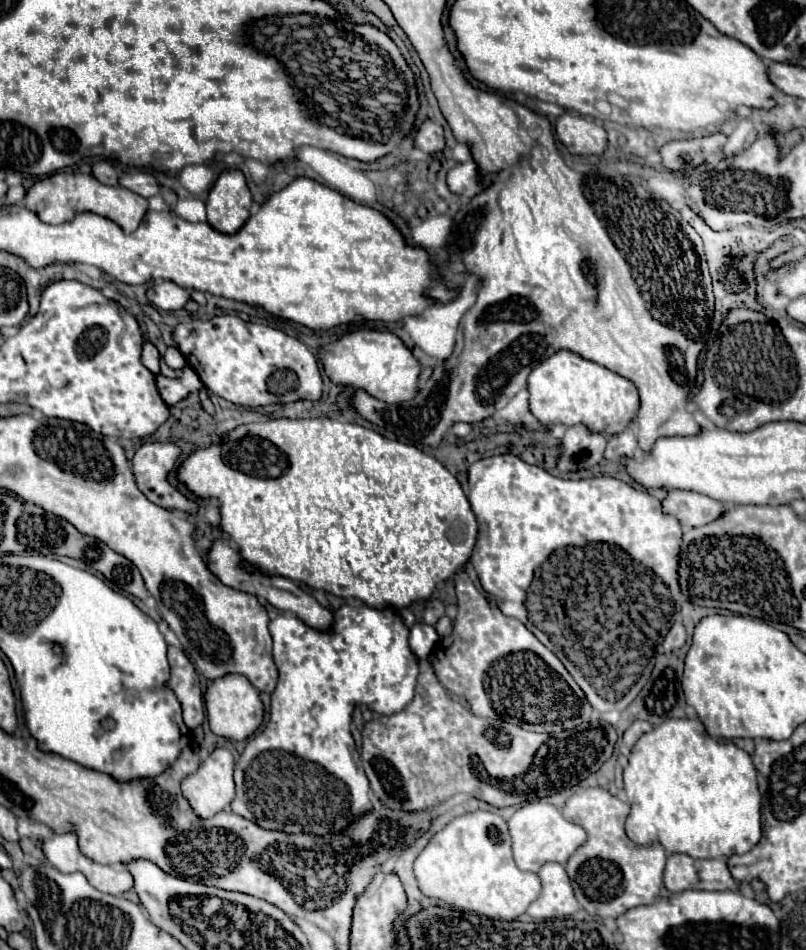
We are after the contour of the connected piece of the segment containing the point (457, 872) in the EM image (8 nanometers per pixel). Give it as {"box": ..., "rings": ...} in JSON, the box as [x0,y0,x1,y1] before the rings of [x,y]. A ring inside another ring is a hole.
{"box":[414,798,540,921],"rings":[[[461,798],[458,802],[447,801],[444,804],[444,813],[448,815],[448,823],[442,831],[438,831],[428,845],[422,849],[422,853],[414,861],[414,875],[418,879],[420,891],[430,897],[444,901],[448,907],[468,911],[480,917],[488,919],[500,919],[500,921],[514,921],[522,913],[526,913],[528,905],[538,897],[540,893],[540,879],[536,873],[520,871],[512,859],[510,851],[510,835],[506,821],[484,809],[476,809],[476,798]]]}

